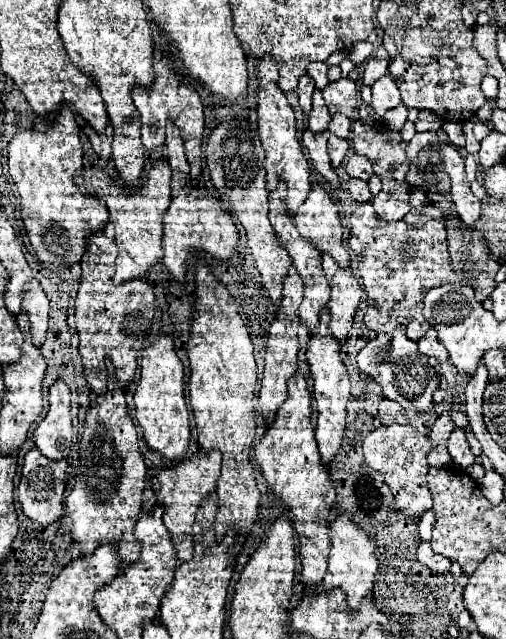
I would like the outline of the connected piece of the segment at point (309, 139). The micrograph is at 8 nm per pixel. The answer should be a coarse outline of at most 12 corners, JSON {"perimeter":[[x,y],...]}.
{"perimeter":[[306,129],[302,145],[308,149],[314,167],[324,179],[330,167],[326,151],[328,131]]}

